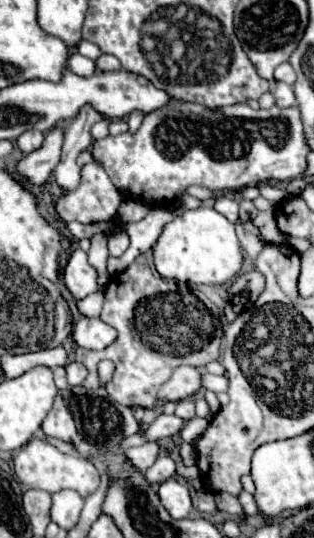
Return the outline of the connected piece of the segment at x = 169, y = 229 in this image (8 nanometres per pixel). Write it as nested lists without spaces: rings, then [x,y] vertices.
[[[197,207],[191,211],[183,211],[163,227],[161,237],[153,247],[153,259],[155,269],[165,279],[211,285],[233,279],[241,269],[243,253],[235,235],[235,225],[213,207]]]

